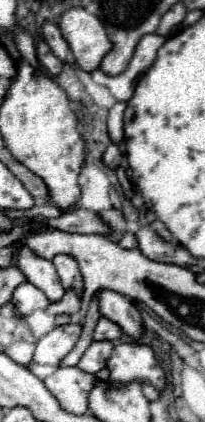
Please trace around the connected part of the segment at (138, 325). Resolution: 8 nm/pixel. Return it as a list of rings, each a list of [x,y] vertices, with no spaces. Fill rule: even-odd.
[[[101,289],[99,291],[99,311],[101,311],[103,317],[121,325],[121,329],[127,335],[131,335],[135,339],[141,335],[141,329],[143,329],[141,315],[135,309],[135,305],[127,297],[123,297],[121,293]]]

